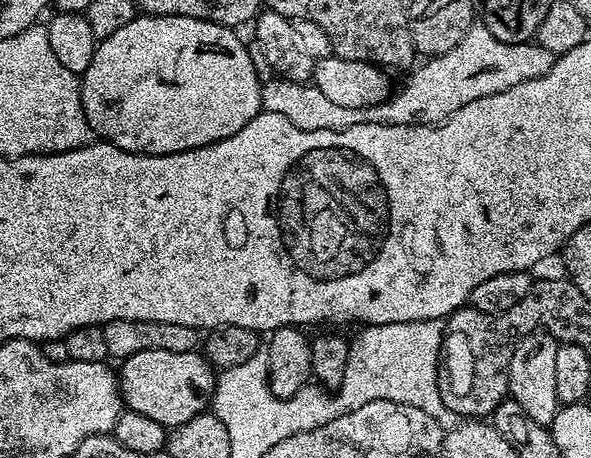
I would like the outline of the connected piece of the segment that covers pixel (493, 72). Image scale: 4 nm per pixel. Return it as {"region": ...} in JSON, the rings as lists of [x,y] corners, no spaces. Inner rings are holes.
{"region":[[[476,22],[468,30],[468,34],[464,34],[464,38],[460,38],[460,42],[456,42],[456,46],[448,50],[448,54],[429,57],[422,62],[426,64],[419,63],[409,73],[410,81],[399,92],[397,89],[383,104],[374,104],[365,109],[364,120],[368,124],[443,124],[456,110],[460,110],[468,102],[476,102],[476,98],[488,98],[488,94],[500,94],[500,90],[512,90],[512,86],[520,86],[520,82],[532,82],[532,78],[548,74],[555,59],[553,52],[544,50],[537,42],[500,42],[486,29],[485,23]]]}

